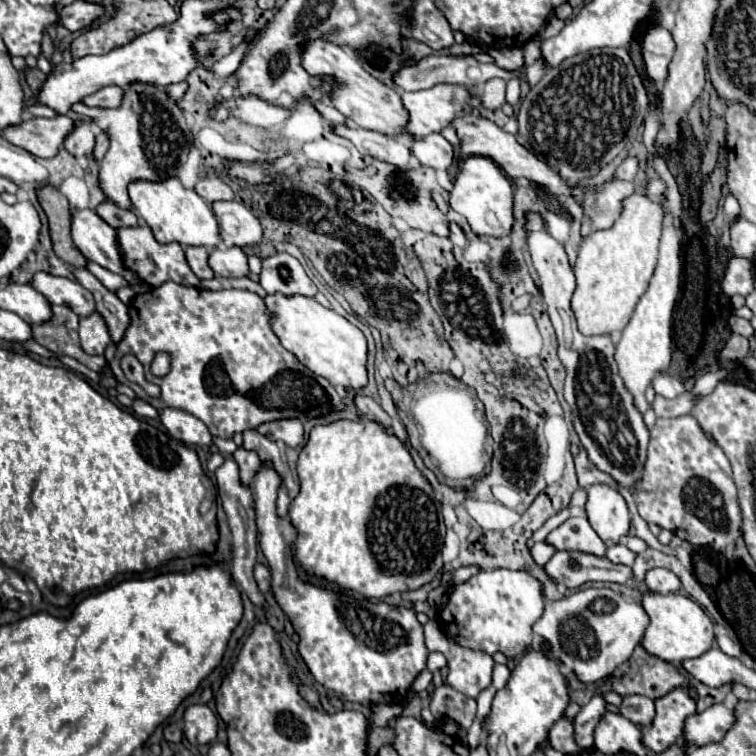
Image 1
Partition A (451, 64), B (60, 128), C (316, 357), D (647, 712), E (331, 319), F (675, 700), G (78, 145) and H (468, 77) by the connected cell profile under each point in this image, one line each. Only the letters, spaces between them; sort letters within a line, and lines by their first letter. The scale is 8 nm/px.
A H
B
C E
D
F
G

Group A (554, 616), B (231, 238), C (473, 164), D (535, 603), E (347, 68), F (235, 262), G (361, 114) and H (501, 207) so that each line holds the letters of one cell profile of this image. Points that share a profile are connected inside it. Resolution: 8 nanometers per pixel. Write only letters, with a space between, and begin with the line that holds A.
A
B
C H
D
E G
F

